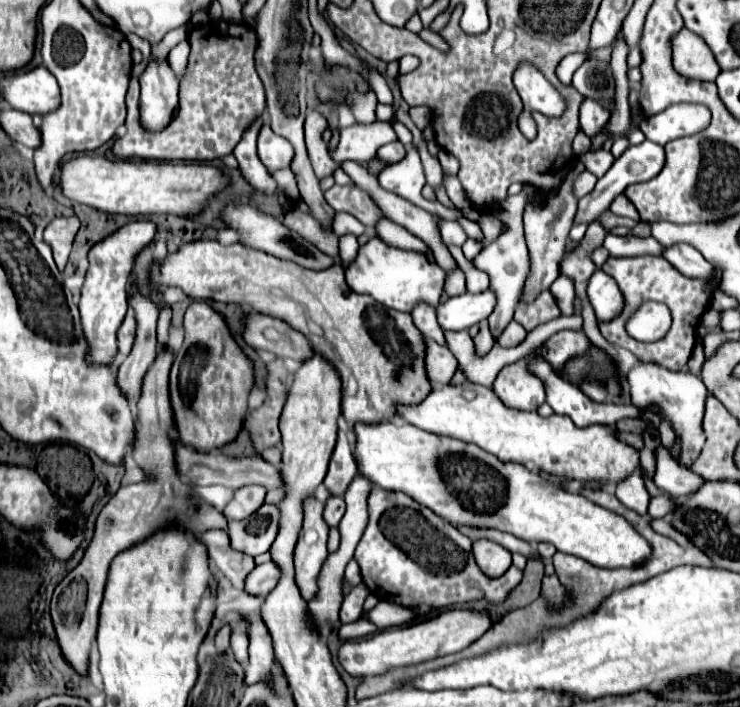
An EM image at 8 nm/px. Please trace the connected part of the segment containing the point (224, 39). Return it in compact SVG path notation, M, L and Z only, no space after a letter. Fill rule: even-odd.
M216 21L204 27L206 37L200 39L200 27L190 31L192 53L186 73L180 79L180 105L170 125L162 131L148 131L140 123L140 84L134 77L126 94L126 133L112 145L112 153L120 159L160 159L160 161L212 161L234 151L250 121L264 113L266 99L262 81L254 69L256 37L248 25L232 25Z

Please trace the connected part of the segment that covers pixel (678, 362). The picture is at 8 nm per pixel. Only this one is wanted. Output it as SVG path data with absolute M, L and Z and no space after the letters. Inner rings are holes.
M661 256L608 257L608 261L602 265L602 271L616 279L616 283L618 283L618 287L626 299L626 307L624 307L620 317L616 317L610 323L600 323L600 331L602 331L604 339L610 345L618 345L618 347L632 351L644 363L656 363L656 365L662 365L670 371L684 371L686 361L690 359L690 353L692 353L694 343L696 343L696 329L698 329L700 319L706 313L708 303L710 303L708 285L704 281L684 277L678 269L674 269ZM646 301L664 303L672 311L672 327L670 327L668 335L656 343L640 343L634 337L630 337L626 327L624 327L624 321L638 309L638 305L642 305Z

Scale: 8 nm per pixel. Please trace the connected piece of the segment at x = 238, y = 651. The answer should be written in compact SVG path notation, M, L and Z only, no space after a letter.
M234 629L232 639L230 639L230 645L232 645L234 657L244 665L244 663L248 661L248 639L246 639L246 635L242 635L242 633L238 633L238 631Z

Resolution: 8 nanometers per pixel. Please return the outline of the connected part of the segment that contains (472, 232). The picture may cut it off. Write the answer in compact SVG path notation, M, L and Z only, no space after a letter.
M463 215L458 219L458 222L462 226L468 237L481 241L483 247L488 244L477 222L471 221Z

